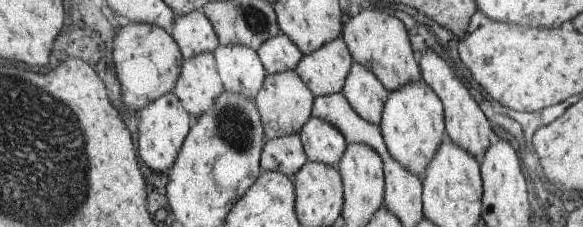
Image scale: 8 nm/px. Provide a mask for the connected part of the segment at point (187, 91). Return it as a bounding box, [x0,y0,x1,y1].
[173,52,224,120]

